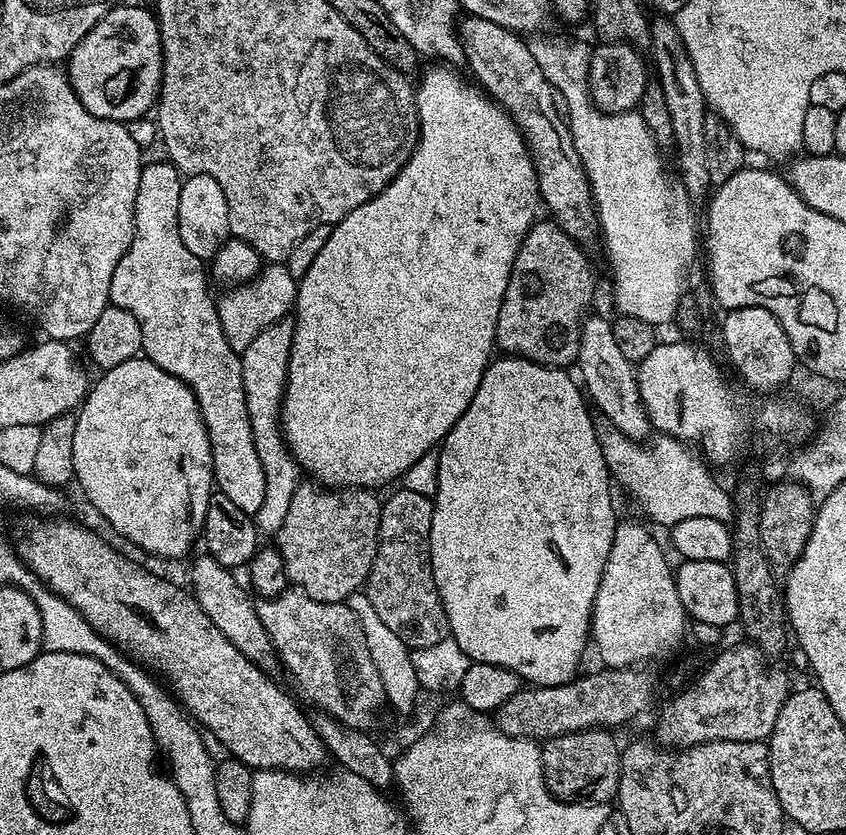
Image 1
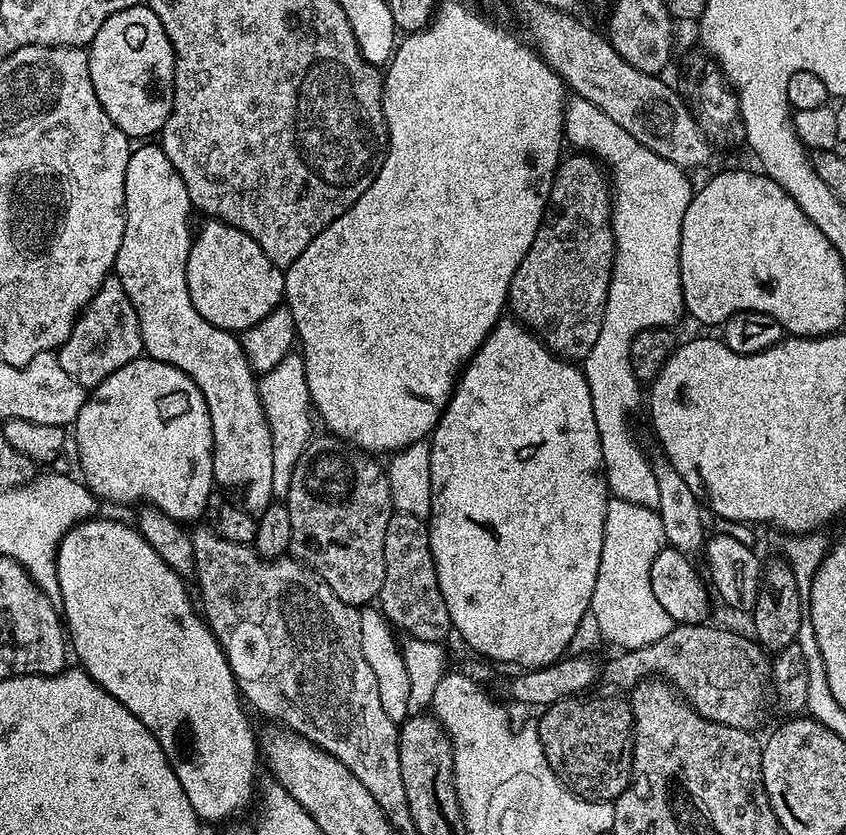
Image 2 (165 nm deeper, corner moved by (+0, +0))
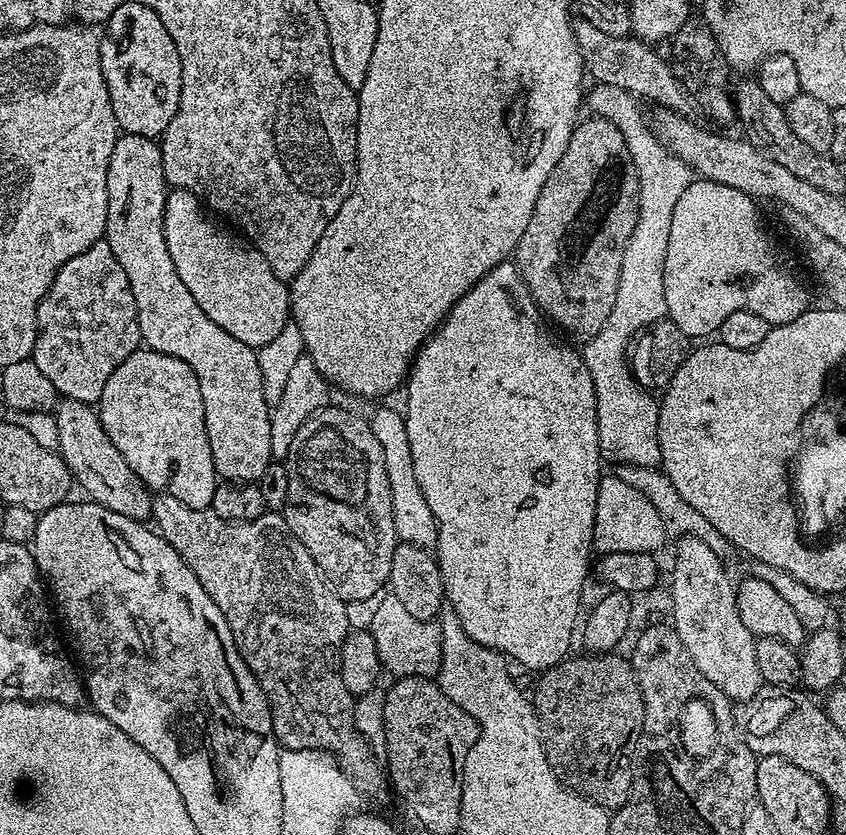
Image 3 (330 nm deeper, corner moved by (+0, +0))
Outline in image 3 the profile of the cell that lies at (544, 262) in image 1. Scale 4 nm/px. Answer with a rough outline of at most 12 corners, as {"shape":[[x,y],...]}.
{"shape":[[581,119],[514,253],[583,338],[618,298],[640,183],[622,130]]}

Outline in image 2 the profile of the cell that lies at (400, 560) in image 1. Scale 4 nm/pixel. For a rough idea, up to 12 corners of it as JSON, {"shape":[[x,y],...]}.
{"shape":[[393,511],[378,607],[405,637],[453,631],[428,526]]}

